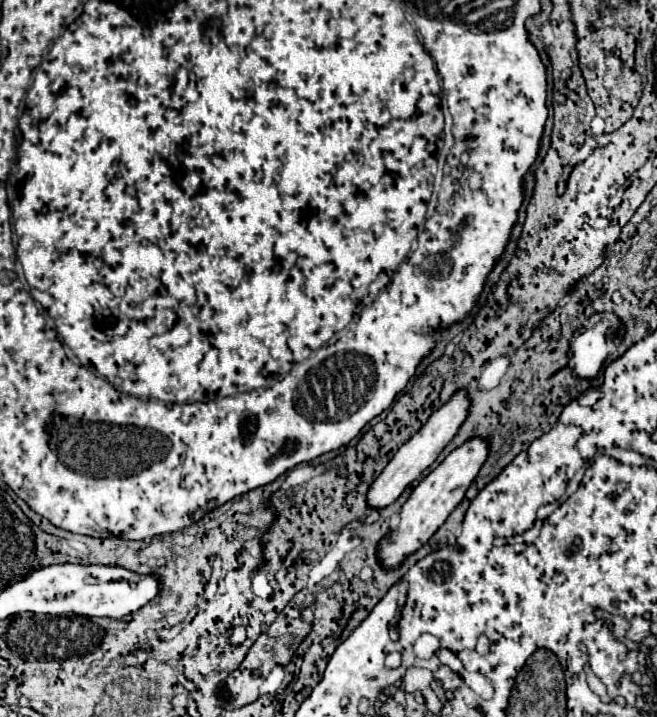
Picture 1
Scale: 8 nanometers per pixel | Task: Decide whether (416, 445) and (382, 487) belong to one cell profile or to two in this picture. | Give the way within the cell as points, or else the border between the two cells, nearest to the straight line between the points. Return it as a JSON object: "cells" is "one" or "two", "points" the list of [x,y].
{"cells":"one","points":[[389,486]]}

